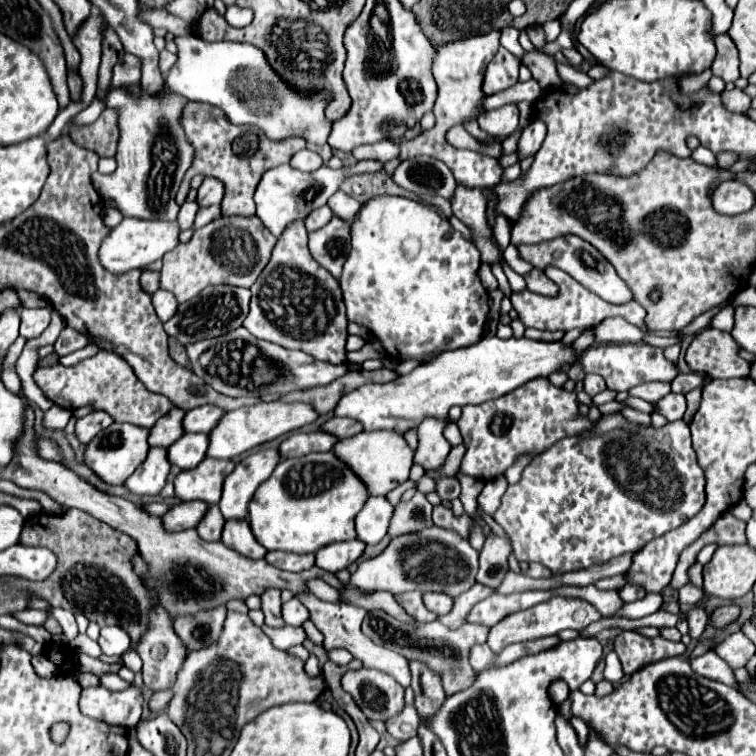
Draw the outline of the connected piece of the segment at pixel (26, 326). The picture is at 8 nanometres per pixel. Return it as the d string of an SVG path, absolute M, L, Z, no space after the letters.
M23 308L20 312L20 336L27 340L40 336L51 321L53 308Z

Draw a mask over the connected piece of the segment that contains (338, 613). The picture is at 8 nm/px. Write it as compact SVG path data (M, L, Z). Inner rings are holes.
M306 594L306 596L298 596L304 606L310 610L310 620L316 624L316 628L324 634L324 648L326 650L334 650L334 648L346 648L354 654L354 658L362 660L366 668L376 668L376 670L382 670L386 674L390 674L398 684L402 684L404 688L410 686L410 670L408 670L408 662L402 654L396 654L394 650L388 650L388 648L382 648L378 644L374 644L362 630L360 630L360 624L362 624L362 618L366 614L364 608L358 608L358 606L352 606L352 604L330 604L330 602L322 602L318 600L316 596L312 594Z

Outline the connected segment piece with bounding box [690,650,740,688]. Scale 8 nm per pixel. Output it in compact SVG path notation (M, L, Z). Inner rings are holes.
M712 650L704 656L698 656L698 658L692 658L690 660L690 666L696 674L704 676L704 678L712 678L712 680L718 680L718 682L724 682L728 686L734 686L734 688L740 688L740 682L736 680L734 676L734 670Z

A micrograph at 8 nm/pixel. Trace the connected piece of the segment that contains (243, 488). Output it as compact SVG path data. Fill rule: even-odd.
M268 448L252 452L236 464L236 468L224 480L220 500L224 520L244 520L248 516L248 502L252 500L252 494L266 478L270 478L278 462L278 452Z

